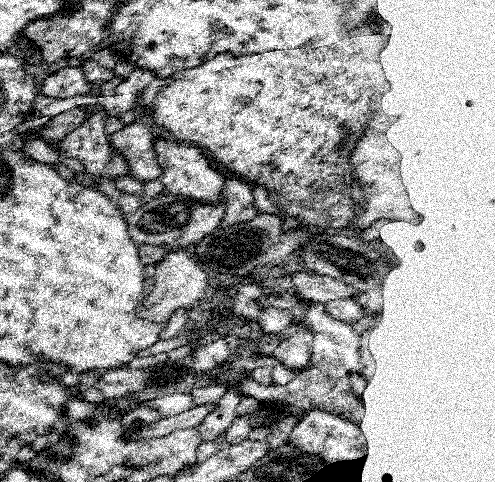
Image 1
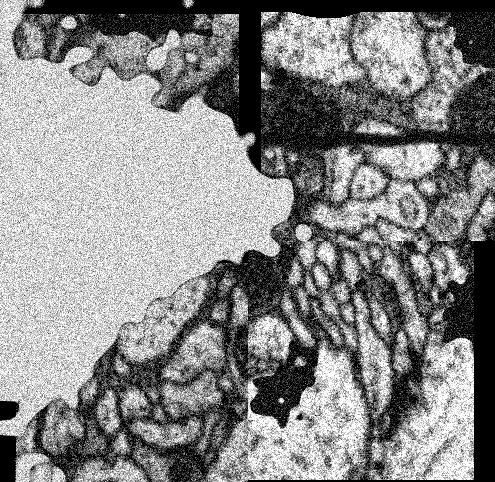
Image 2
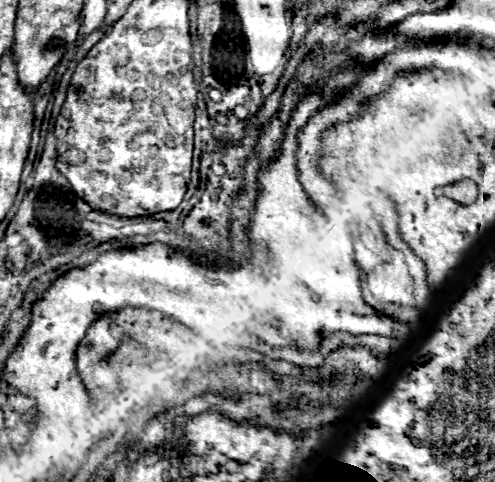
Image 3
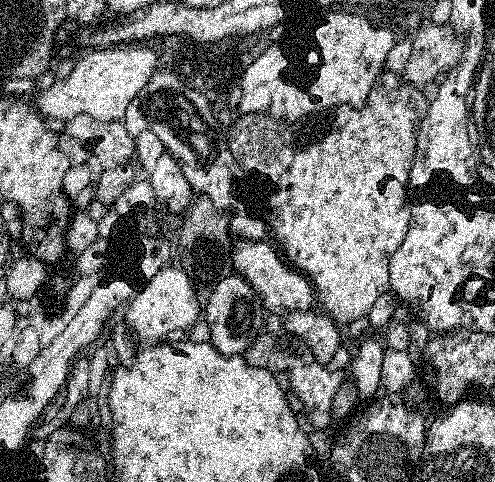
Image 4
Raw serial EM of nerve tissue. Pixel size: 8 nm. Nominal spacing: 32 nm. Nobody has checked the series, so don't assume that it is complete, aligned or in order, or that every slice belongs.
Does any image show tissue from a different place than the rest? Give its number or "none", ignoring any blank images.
3

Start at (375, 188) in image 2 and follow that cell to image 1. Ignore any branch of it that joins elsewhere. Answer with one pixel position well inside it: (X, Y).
(345, 311)

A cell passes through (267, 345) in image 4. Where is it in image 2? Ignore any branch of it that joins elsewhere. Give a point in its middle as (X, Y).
(175, 435)

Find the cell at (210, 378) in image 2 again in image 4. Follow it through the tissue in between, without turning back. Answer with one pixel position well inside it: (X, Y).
(319, 332)

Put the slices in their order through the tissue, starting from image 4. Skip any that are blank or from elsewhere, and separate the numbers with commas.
4, 1, 2

